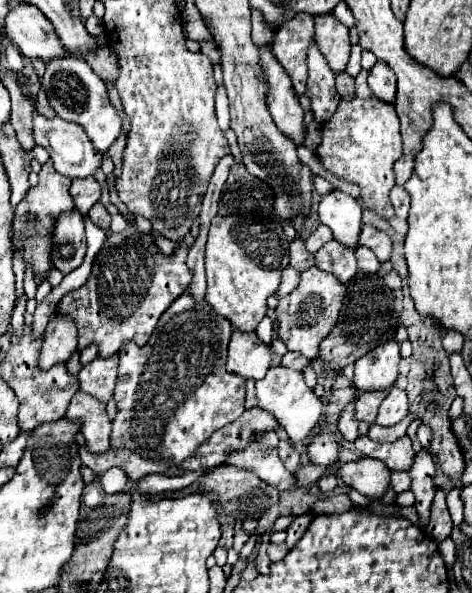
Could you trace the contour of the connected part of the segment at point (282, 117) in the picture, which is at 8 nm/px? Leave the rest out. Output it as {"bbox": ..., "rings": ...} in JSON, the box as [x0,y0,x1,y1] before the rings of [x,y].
{"bbox":[261,47,305,145],"rings":[[[261,47],[261,63],[265,69],[265,77],[269,83],[267,105],[269,113],[277,125],[277,129],[291,139],[295,145],[303,145],[305,141],[305,123],[303,123],[303,109],[299,105],[299,97],[293,91],[293,85],[283,71],[281,63],[273,57],[267,47]]]}

